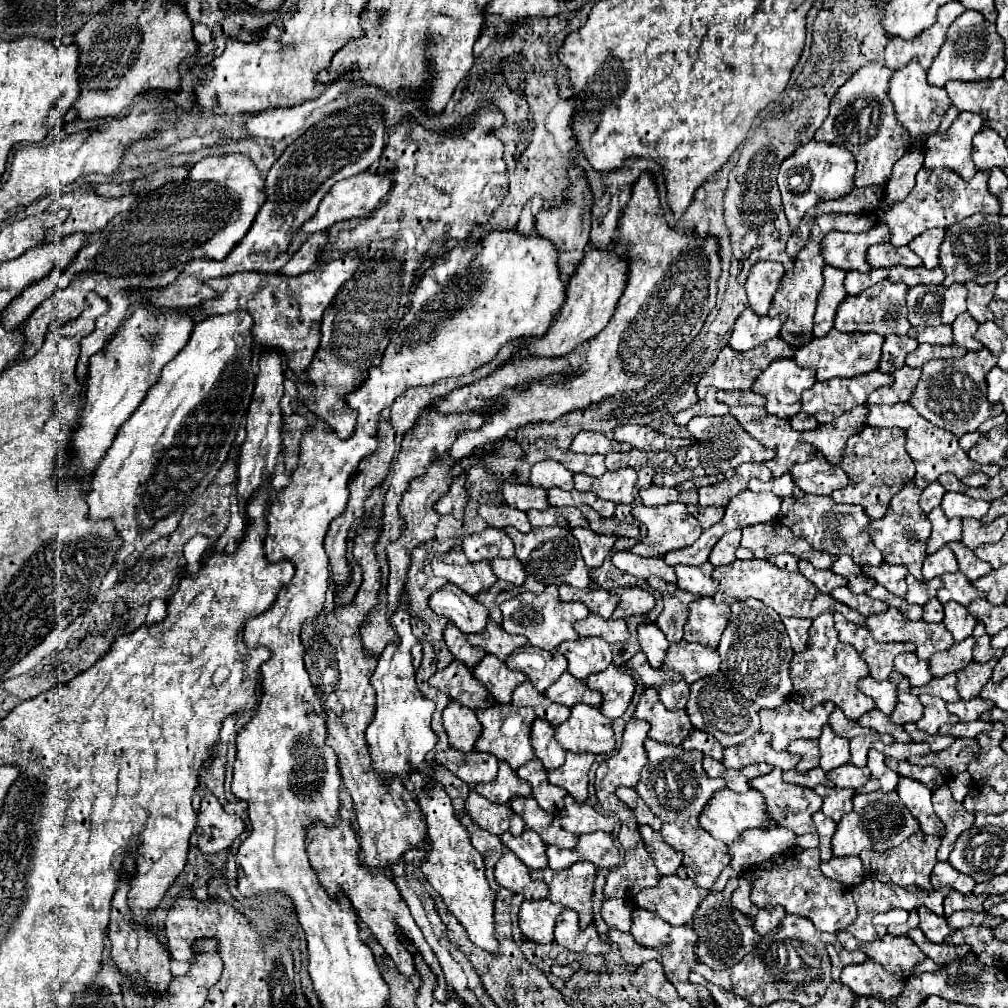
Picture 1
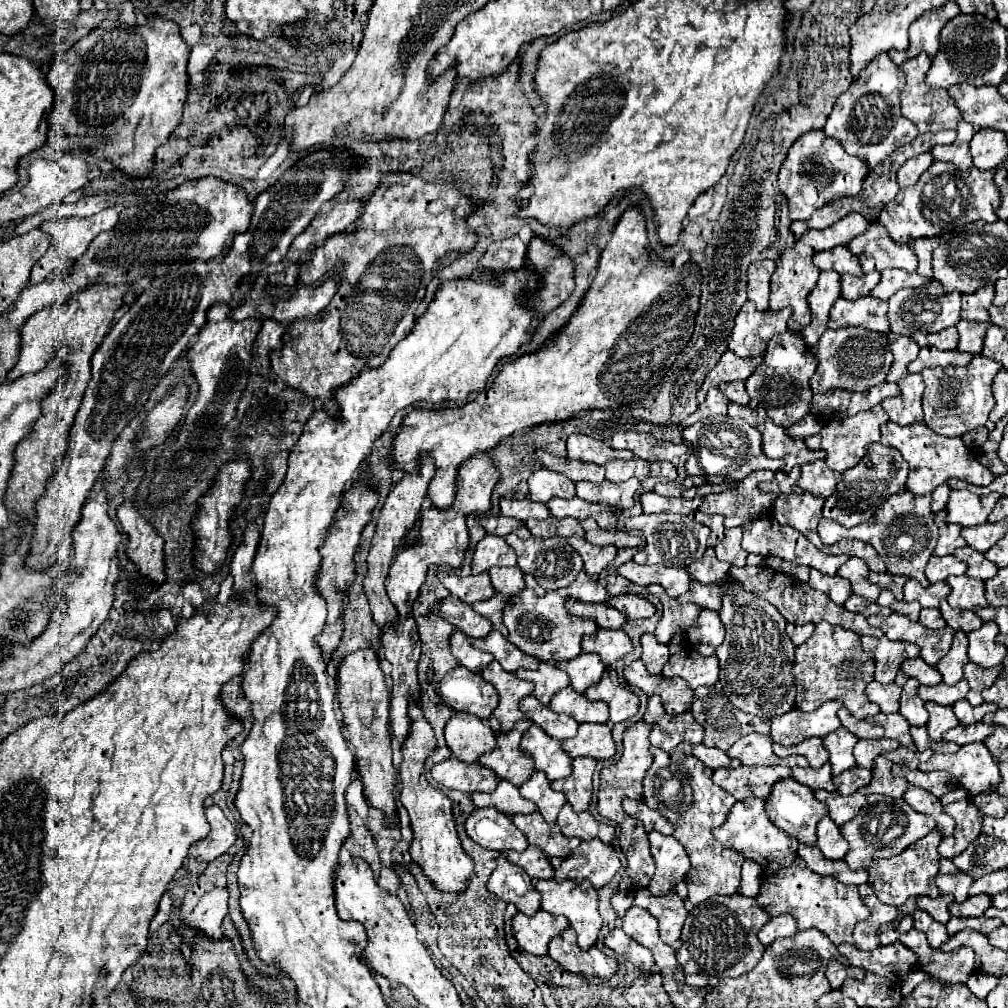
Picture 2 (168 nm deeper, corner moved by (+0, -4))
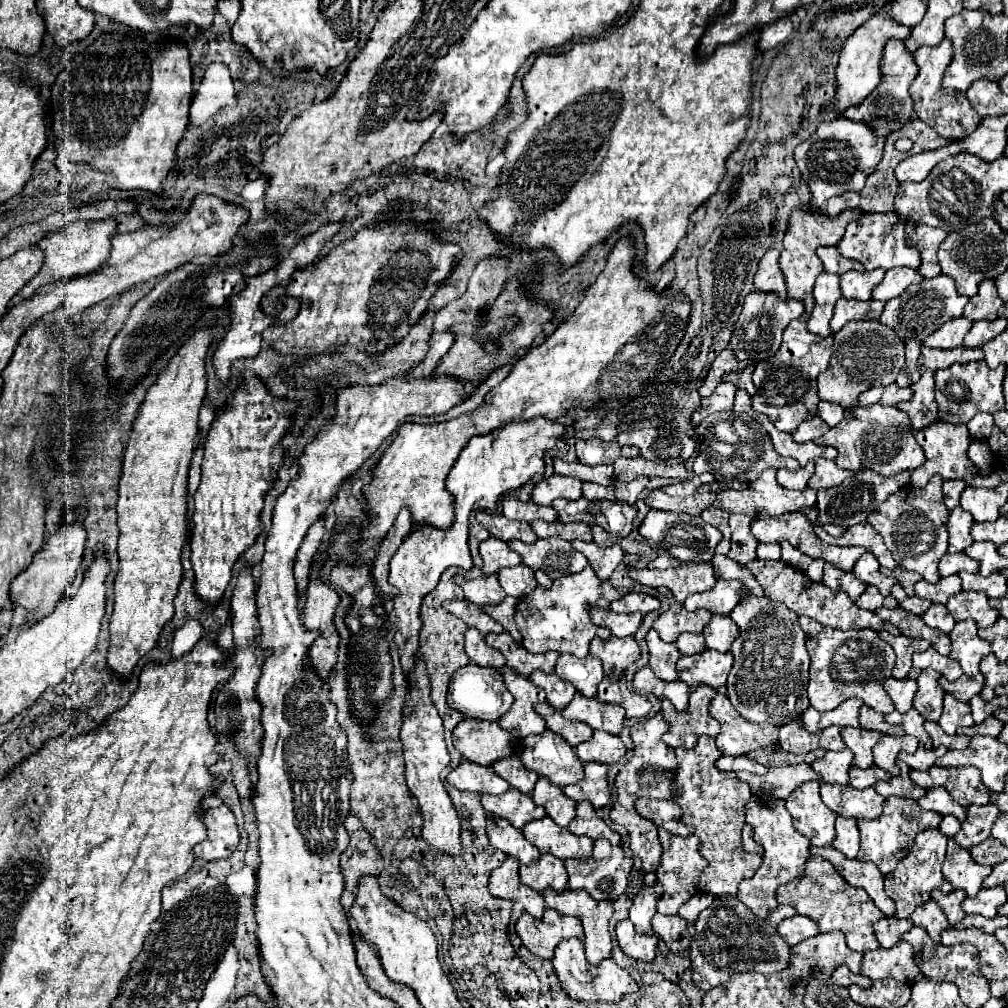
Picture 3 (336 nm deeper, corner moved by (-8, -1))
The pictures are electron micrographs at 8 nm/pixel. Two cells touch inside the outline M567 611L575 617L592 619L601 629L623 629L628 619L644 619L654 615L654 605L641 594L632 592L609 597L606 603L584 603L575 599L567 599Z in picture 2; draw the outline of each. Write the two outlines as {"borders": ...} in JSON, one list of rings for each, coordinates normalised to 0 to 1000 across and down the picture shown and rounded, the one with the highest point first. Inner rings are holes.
{"borders":[[[[621,587],[610,592],[605,591],[601,599],[616,606],[623,614],[639,614],[639,612],[649,610],[649,600],[636,589],[630,590],[627,587]]],[[[563,594],[561,601],[566,610],[579,614],[587,614],[587,616],[592,618],[592,622],[596,624],[618,624],[619,618],[623,616],[623,612],[618,610],[616,606],[602,601],[599,597],[579,598],[570,594]]]]}

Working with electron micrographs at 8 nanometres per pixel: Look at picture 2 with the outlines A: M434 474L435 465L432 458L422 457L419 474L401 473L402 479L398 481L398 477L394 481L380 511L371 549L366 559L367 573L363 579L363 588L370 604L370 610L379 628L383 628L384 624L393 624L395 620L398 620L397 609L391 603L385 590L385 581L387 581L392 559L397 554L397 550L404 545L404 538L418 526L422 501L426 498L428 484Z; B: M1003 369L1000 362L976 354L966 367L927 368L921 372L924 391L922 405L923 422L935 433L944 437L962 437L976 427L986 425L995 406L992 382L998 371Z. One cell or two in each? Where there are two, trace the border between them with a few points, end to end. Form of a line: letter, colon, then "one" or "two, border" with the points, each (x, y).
A: one
B: one

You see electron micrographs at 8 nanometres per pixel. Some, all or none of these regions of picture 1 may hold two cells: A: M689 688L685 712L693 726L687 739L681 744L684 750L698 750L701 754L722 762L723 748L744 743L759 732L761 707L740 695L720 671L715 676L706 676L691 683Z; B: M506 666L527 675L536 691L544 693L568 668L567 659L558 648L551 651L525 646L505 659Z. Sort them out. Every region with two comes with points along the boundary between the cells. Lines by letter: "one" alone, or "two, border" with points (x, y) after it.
A: two, border (692, 726), (708, 732), (722, 748)
B: one

